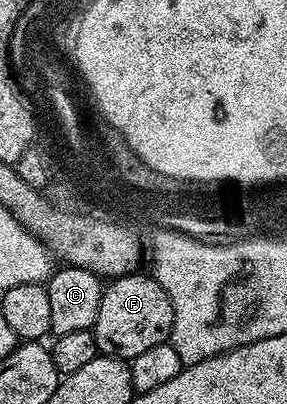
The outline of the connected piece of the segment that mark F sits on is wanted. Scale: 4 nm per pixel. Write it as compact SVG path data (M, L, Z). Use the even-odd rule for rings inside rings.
M140 275L115 277L105 287L94 329L97 353L130 362L153 346L169 343L174 326L174 310L170 298L152 275Z

